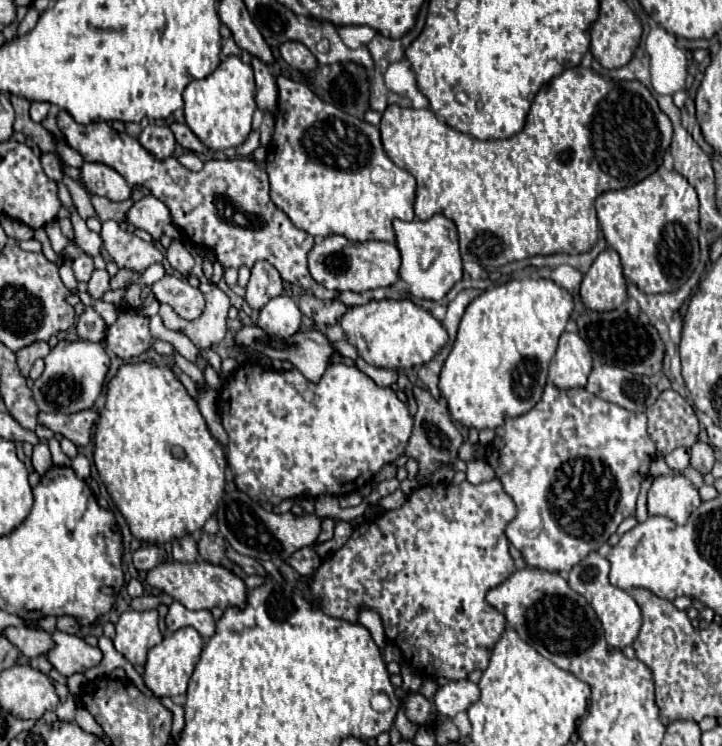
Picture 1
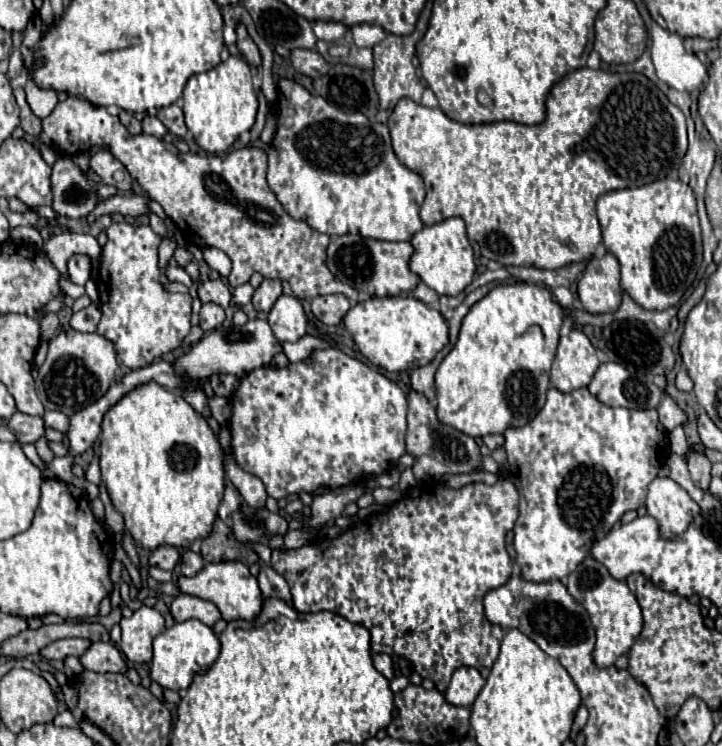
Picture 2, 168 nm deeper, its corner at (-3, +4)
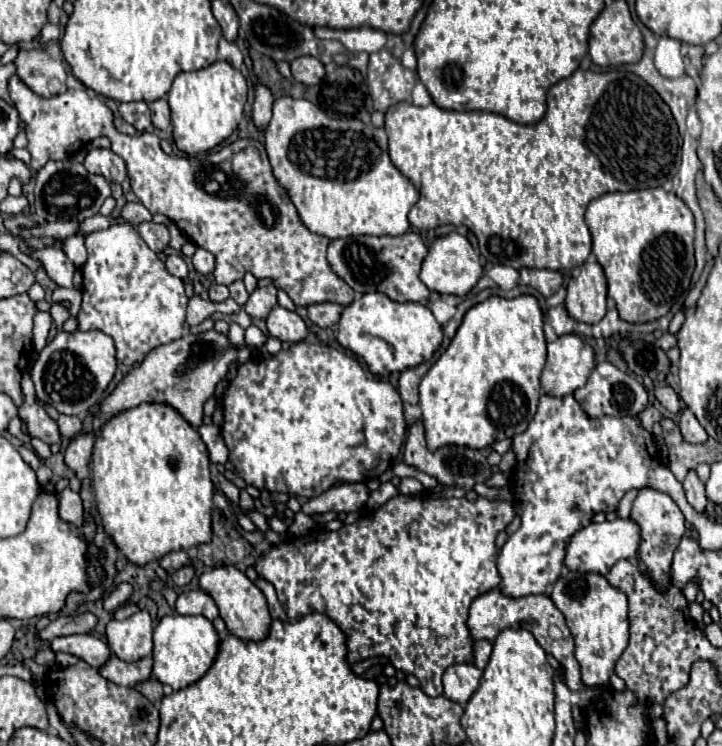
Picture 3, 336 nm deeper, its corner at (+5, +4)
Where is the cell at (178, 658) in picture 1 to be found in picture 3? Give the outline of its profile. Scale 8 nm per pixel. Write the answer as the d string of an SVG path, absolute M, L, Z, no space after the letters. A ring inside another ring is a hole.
M164 616L154 628L154 668L152 674L162 684L172 686L172 690L186 688L200 680L208 668L214 664L220 646L220 636L212 622L204 616Z

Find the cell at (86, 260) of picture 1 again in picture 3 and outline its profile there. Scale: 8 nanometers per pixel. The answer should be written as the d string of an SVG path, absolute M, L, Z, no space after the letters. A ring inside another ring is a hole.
M42 248L31 249L31 257L42 262L46 274L50 280L54 280L58 286L64 288L72 288L72 274L74 274L74 264L68 260L68 256L64 254L64 250L60 248Z

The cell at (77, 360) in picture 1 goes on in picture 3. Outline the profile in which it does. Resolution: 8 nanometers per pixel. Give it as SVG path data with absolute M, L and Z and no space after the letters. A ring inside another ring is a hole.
M58 332L52 342L38 354L32 368L32 380L36 386L36 396L54 406L60 414L84 416L94 404L102 400L102 394L116 372L116 348L114 340L100 332Z

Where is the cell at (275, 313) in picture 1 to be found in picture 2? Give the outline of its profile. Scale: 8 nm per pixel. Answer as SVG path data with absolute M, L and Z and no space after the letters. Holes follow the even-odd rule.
M282 294L274 302L268 314L268 322L274 330L274 336L280 342L300 340L306 334L306 326L308 326L300 300L296 296L286 296L286 294Z

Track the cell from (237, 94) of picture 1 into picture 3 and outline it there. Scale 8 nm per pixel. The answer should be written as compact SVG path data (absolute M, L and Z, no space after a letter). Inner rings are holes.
M214 62L202 70L180 72L168 92L168 104L172 110L174 144L178 150L194 156L206 152L226 140L240 124L242 110L246 104L246 78L240 70L228 62Z

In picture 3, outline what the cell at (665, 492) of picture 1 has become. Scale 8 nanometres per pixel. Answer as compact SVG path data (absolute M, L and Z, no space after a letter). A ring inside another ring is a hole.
M644 488L638 492L638 498L634 500L630 520L640 526L642 540L638 546L638 562L642 564L642 572L656 584L656 588L660 588L660 592L668 592L668 588L672 588L672 554L684 536L684 516L680 508L668 494L654 488Z

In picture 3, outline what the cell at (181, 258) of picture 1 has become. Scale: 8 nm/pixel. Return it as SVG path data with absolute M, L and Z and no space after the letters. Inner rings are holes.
M170 254L166 258L166 268L168 268L168 272L172 276L178 276L182 280L188 276L188 266L186 266L186 262L184 262L184 258L180 254Z

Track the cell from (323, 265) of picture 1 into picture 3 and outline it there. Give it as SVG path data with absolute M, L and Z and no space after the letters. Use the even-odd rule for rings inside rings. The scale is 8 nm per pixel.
M416 232L402 236L358 236L338 238L328 246L328 262L332 270L346 280L346 284L360 294L384 292L396 302L422 302L430 300L430 290L420 282L420 264L428 254L428 246Z

